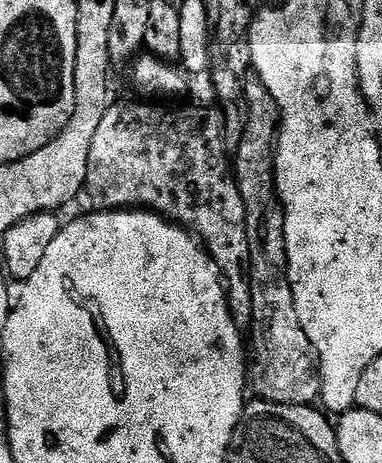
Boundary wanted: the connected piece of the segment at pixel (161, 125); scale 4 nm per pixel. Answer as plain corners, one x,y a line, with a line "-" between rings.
143,102
147,104
119,104
112,103
111,109
105,114
105,118
98,128
97,134
93,134
93,146
89,146
89,170
85,185
85,196
92,200
94,207
99,210
146,210
164,220
170,220
178,224
180,228
186,228
192,236
198,238
205,245
215,265
223,273
223,279
229,285
229,303
235,323
240,329
250,329
253,318
253,290
251,289
251,259
249,258
249,234
245,222
245,202
241,202
241,190
235,181
232,161
222,145
222,130
224,113
218,108
162,108
159,102

